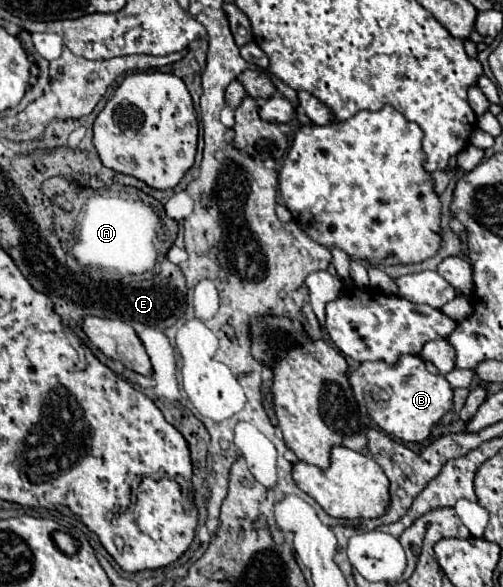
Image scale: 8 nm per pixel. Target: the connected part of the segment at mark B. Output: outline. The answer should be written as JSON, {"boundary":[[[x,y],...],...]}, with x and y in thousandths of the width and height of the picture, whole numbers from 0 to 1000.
{"boundary":[[[797,605],[785,622],[761,615],[718,618],[694,639],[706,676],[718,676],[734,710],[757,734],[789,751],[837,755],[853,744],[857,727],[901,693],[901,666],[881,639],[849,632],[845,618],[829,605]]]}

